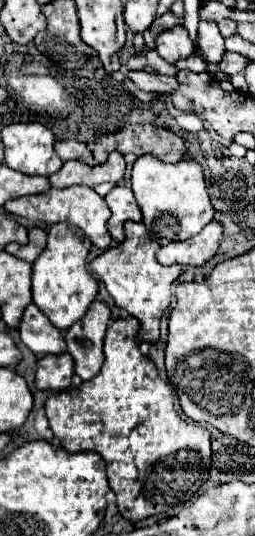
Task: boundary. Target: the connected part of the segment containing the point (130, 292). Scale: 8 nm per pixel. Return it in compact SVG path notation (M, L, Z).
M125 222L127 238L125 242L105 250L101 256L97 256L91 262L91 268L95 276L105 284L107 292L115 300L115 304L123 310L127 310L131 316L135 316L141 322L137 338L141 342L157 342L159 338L159 322L163 312L171 304L171 286L181 274L181 266L161 266L155 258L155 252L159 250L159 244L151 240L147 234L147 228L141 222Z

